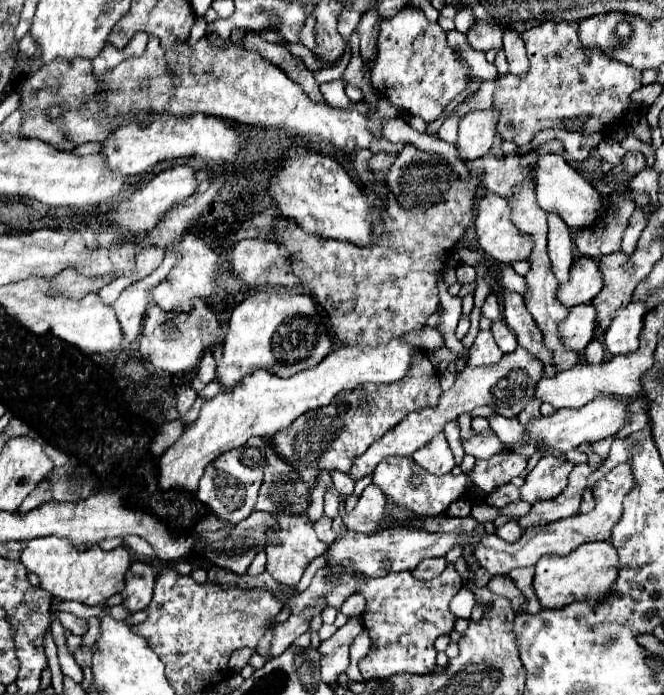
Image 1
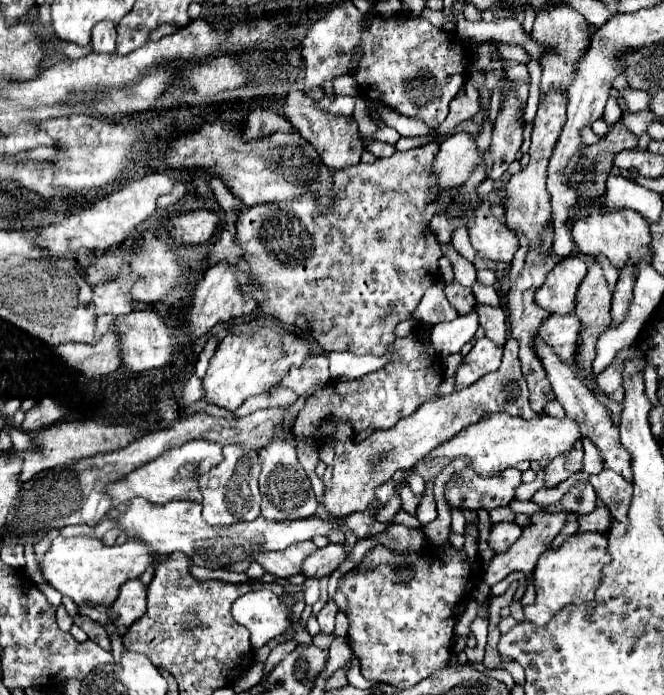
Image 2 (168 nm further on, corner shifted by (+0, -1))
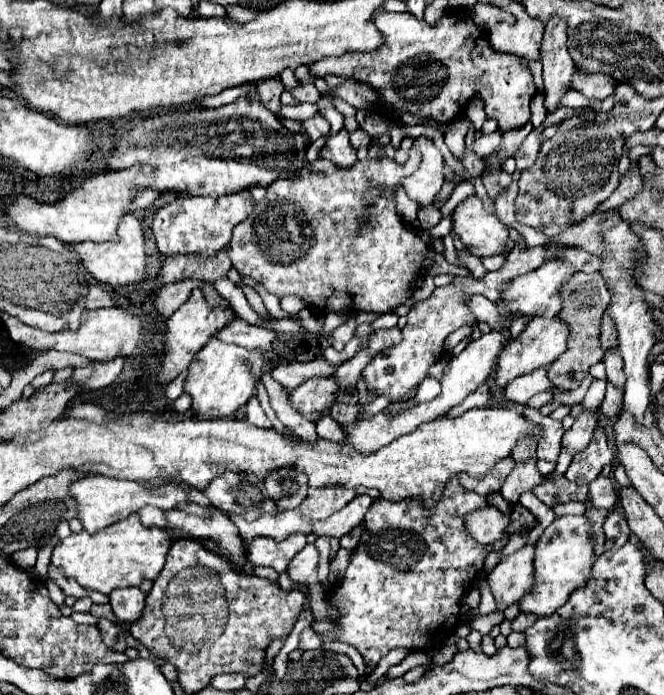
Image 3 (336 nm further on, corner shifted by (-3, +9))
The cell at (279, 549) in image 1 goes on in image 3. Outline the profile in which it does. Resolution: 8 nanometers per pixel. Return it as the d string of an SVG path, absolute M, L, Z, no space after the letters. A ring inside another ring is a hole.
M297 532L291 534L287 540L277 542L273 538L255 538L249 548L247 548L247 558L251 564L255 566L271 566L277 572L285 572L287 564L291 562L291 558L303 550L303 546L307 544L307 536Z

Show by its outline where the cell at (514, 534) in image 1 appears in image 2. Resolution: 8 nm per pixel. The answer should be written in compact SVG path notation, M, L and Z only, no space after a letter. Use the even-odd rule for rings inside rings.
M498 522L498 524L492 524L492 530L490 530L490 536L488 536L488 546L500 554L504 550L508 550L516 540L518 536L522 534L522 528L518 524L510 524L510 522Z

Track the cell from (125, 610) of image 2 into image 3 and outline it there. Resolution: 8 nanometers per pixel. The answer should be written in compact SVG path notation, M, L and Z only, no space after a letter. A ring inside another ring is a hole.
M137 586L115 590L109 594L109 600L115 616L125 624L133 624L135 620L139 620L145 608L145 594Z

